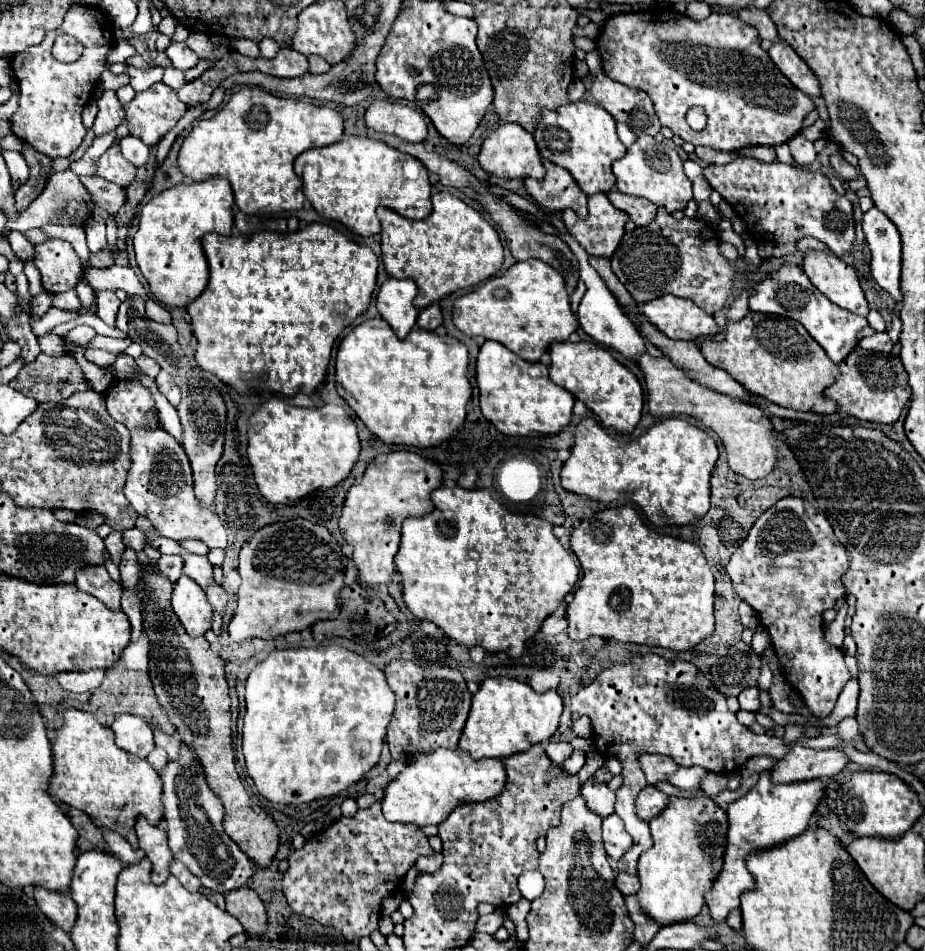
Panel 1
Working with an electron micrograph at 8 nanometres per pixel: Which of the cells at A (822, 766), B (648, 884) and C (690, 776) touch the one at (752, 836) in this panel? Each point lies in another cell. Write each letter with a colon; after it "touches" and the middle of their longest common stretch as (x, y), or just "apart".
A: touches (794, 782)
B: touches (722, 857)
C: apart

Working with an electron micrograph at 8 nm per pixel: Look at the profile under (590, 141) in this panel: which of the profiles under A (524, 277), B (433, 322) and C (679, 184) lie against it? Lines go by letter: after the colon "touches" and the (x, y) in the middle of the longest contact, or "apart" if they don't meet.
A: apart
B: apart
C: touches (612, 164)

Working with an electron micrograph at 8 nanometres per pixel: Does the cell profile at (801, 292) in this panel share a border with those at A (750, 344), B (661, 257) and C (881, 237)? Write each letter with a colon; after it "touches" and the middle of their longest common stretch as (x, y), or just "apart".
A: touches (804, 329)
B: apart
C: apart

